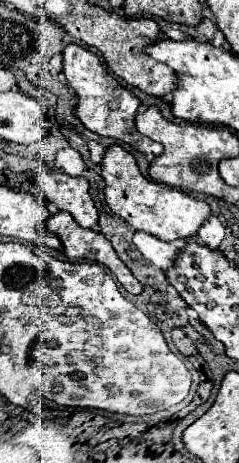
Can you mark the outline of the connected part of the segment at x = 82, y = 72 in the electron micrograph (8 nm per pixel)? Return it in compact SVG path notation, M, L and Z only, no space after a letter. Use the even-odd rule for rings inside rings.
M72 43L62 51L62 57L64 57L66 81L78 95L76 117L84 123L86 129L90 129L92 133L98 133L102 137L112 137L116 141L122 141L122 143L130 145L132 149L138 149L140 153L144 153L148 157L162 155L164 147L152 139L146 139L134 127L134 117L136 117L136 111L140 107L138 97L132 91L128 91L126 87L122 87L110 75L110 71L106 71L106 67L102 65L102 61L96 53Z

